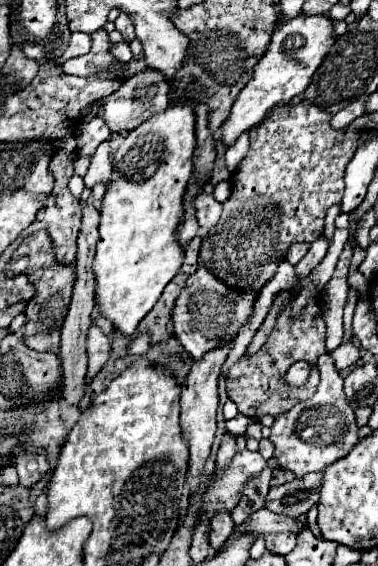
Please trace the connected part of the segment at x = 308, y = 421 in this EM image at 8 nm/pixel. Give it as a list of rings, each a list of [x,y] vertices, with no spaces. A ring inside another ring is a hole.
[[[329,354],[319,358],[317,368],[321,374],[317,392],[309,400],[293,406],[289,412],[279,414],[271,426],[269,436],[269,440],[275,444],[275,458],[279,460],[281,468],[291,470],[297,478],[309,472],[325,470],[339,458],[345,458],[357,442],[355,412],[345,398],[343,376],[337,372]]]

